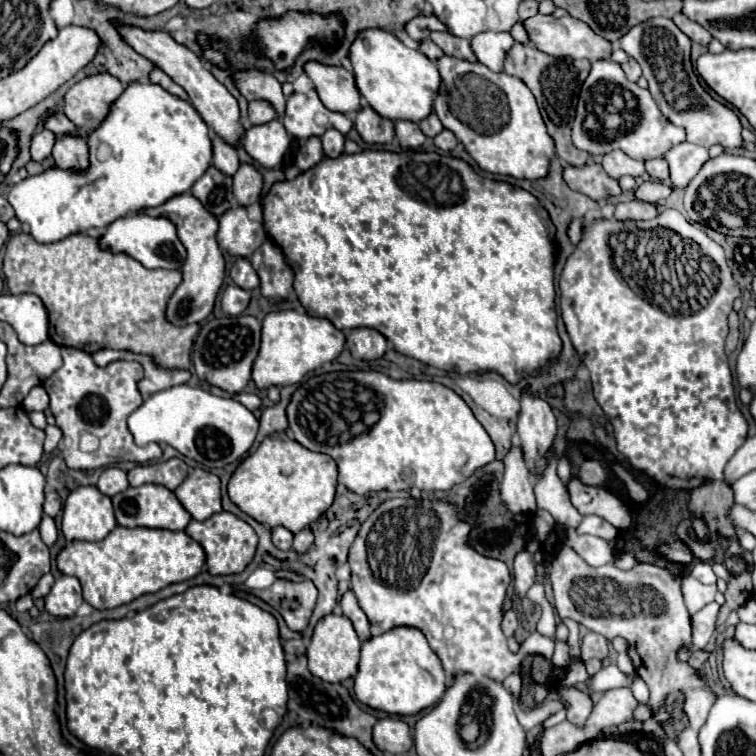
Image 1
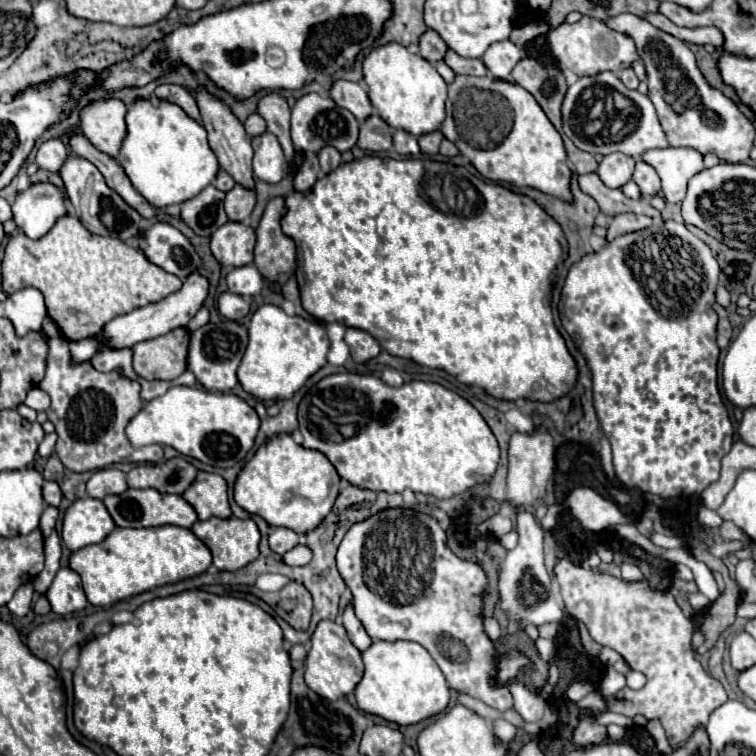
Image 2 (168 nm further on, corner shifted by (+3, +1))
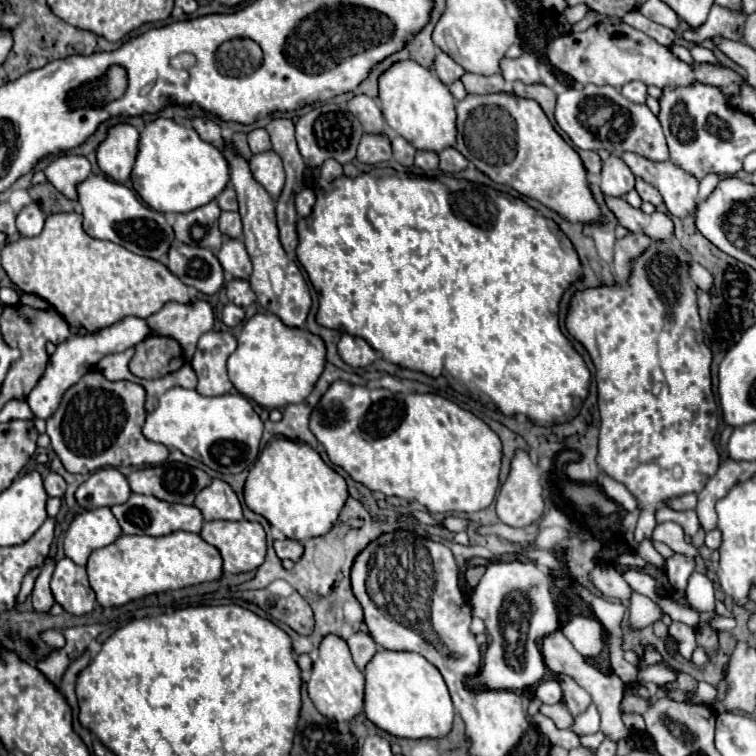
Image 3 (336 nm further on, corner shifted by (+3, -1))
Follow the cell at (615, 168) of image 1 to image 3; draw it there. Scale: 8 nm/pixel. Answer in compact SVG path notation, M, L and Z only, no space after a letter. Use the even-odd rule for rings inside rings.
M610 155L602 165L602 181L600 189L610 197L624 197L634 189L634 173L620 161L620 157Z

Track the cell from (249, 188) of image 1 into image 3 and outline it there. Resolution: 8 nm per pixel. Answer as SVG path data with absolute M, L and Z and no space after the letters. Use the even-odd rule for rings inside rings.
M224 211L220 215L220 233L224 239L240 239L242 237L240 215L232 211Z

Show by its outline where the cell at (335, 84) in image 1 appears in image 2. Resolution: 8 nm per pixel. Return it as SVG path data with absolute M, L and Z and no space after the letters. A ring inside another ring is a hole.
M338 79L338 81L334 81L334 85L330 87L330 99L332 99L338 107L348 109L358 121L364 121L364 119L372 113L372 103L370 103L368 93L366 93L366 89L362 87L362 83Z

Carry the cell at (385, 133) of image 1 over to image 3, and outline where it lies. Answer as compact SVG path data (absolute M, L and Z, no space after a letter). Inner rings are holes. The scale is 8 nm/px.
M364 135L360 145L358 145L358 157L356 159L360 163L366 163L366 165L390 161L392 149L390 149L388 137L384 137L384 135Z

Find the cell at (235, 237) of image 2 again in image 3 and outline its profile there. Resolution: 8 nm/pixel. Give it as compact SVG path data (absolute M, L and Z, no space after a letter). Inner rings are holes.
M226 239L216 257L220 259L224 271L236 279L248 279L248 275L252 273L250 257L240 239Z

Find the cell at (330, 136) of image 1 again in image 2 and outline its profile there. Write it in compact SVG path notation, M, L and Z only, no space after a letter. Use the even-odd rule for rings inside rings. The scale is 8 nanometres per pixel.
M326 145L318 151L318 159L320 159L322 171L330 173L340 165L340 151L336 151L336 147L332 147L332 145Z

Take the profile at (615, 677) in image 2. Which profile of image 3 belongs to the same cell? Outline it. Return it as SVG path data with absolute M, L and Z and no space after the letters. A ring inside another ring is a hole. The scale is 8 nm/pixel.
M594 705L588 707L588 711L580 717L574 717L574 723L570 725L570 729L576 733L576 735L590 735L590 733L596 733L600 727L600 715L596 711Z

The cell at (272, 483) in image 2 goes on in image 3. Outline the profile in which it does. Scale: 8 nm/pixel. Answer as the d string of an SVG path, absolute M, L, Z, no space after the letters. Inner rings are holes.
M284 437L272 439L260 453L258 461L248 473L244 485L246 505L266 517L270 525L278 527L288 539L304 543L310 537L324 535L336 523L346 499L348 485L318 451L306 443L296 443Z

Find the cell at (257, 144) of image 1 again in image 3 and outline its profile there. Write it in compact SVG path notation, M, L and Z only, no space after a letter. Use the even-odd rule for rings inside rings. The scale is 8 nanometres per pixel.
M274 151L258 153L250 159L250 171L252 171L252 177L276 201L282 193L282 187L284 187L284 169L282 169L280 157L276 157Z

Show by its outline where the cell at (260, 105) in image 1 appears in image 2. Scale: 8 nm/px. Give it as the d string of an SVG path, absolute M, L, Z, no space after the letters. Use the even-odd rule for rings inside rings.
M252 113L244 121L244 129L246 129L248 137L256 137L256 135L260 135L260 133L266 131L266 123L264 123L264 119L258 113Z

